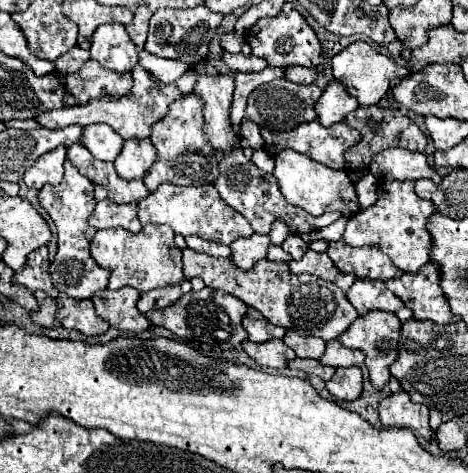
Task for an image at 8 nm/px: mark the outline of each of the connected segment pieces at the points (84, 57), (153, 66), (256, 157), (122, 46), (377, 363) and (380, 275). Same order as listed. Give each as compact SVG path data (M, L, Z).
M75 46L75 48L71 48L69 52L65 52L63 56L59 56L59 58L55 60L57 72L61 72L61 74L77 72L87 60L89 60L89 52L87 52L87 50L81 50L79 46Z
M144 49L138 54L139 64L157 76L159 80L163 80L165 84L173 84L179 76L183 76L183 72L187 70L187 64L181 60L167 60L156 55L150 54Z
M257 150L257 152L253 154L253 162L255 162L255 165L259 166L261 170L265 170L265 172L273 172L275 162L273 162L273 158L271 158L265 150Z
M101 24L91 42L91 58L101 66L125 74L137 64L137 48L123 24Z
M373 310L369 312L365 318L357 318L349 330L345 330L341 334L341 344L347 346L347 348L353 348L353 350L361 350L365 352L365 366L369 370L369 378L371 378L371 384L381 390L383 386L387 386L389 378L391 378L391 372L389 372L389 366L397 360L399 356L399 336L401 336L401 322L395 314L389 314L389 312L381 312L381 310Z
M343 240L331 242L329 258L341 272L351 272L357 278L387 282L403 276L403 272L397 266L393 266L393 262L385 254L381 254L379 248L373 246L353 248L347 246Z

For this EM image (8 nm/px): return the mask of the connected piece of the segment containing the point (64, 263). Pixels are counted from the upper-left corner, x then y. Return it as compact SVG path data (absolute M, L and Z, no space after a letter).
M69 160L65 162L65 176L57 186L45 186L39 192L41 206L49 212L57 226L57 254L49 266L49 274L53 286L59 292L65 292L69 298L85 300L91 298L95 292L105 290L109 284L109 270L97 266L97 262L89 254L91 238L95 236L95 228L89 226L89 216L95 208L93 200L93 182L85 178Z

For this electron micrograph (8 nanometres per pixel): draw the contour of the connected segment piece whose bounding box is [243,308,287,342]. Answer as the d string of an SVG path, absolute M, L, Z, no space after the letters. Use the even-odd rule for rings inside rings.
M249 308L245 318L243 318L243 328L249 334L251 342L267 342L273 338L283 338L285 336L285 328L273 326L269 320L265 320L265 316L261 316L261 312L257 312L255 308Z

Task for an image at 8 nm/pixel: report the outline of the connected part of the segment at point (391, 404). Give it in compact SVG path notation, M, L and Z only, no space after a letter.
M405 390L381 400L379 416L385 428L407 428L425 440L435 440L435 430L429 426L429 410L423 404L411 402Z

